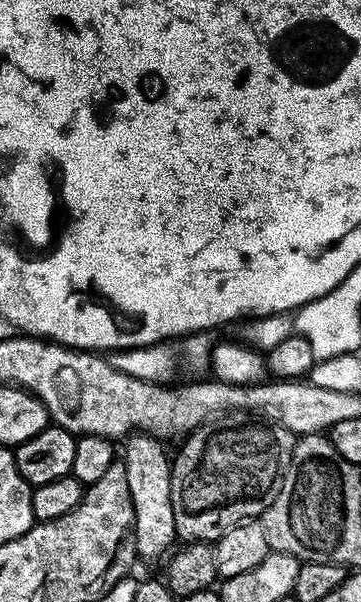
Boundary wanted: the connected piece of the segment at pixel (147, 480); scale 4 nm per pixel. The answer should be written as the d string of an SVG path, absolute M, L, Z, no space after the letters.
M140 431L134 432L124 445L123 464L127 475L127 487L131 487L131 503L135 507L133 538L138 558L146 557L149 561L155 560L156 557L164 558L174 548L173 541L178 540L175 511L171 507L173 467L170 454L165 454L165 449L161 446L164 444L158 438Z

